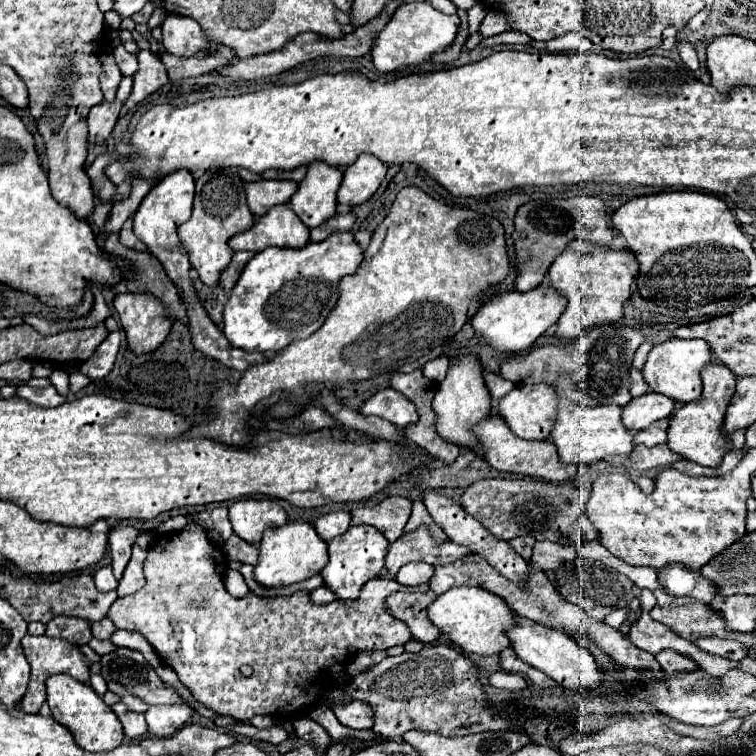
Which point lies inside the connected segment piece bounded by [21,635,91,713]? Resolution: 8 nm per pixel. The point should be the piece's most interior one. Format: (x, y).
(46, 655)

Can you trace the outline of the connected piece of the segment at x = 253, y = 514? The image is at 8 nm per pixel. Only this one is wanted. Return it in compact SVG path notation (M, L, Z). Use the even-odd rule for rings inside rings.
M241 499L229 505L229 519L233 531L241 539L257 545L267 527L281 527L287 523L287 513L271 499Z

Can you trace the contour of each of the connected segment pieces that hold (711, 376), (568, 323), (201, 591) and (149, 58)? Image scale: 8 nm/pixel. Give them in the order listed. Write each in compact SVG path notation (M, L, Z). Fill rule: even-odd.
M711 363L701 371L701 377L703 377L703 395L697 401L687 403L673 413L667 431L669 435L667 445L673 453L681 455L683 459L689 459L705 467L719 467L717 463L721 463L723 455L733 447L733 443L729 443L729 437L723 435L723 421L735 391L735 375L727 367Z
M573 241L555 257L549 267L549 285L567 297L567 309L557 321L555 335L561 339L577 339L585 335L591 325L605 321L619 321L623 317L623 303L631 295L631 283L639 273L639 261L629 249L613 249L589 241Z
M191 523L177 533L157 535L143 563L145 587L133 595L115 599L107 617L121 629L141 633L159 653L161 661L179 675L187 689L191 689L199 703L219 715L229 715L239 721L249 721L255 715L281 715L291 719L309 715L313 709L311 705L317 705L323 699L319 683L329 679L335 663L347 665L361 651L389 649L405 645L411 639L409 627L385 613L385 597L393 591L429 591L427 585L403 587L397 581L375 577L361 589L361 595L355 601L337 599L327 605L315 605L305 591L297 591L289 597L257 597L247 593L237 599L225 589L225 569L225 557L199 525ZM243 665L253 667L249 679L239 671Z
M139 51L137 59L139 59L139 69L133 75L133 91L125 101L125 109L135 107L147 95L155 93L157 89L161 89L169 81L167 69L157 55L153 55L151 51Z

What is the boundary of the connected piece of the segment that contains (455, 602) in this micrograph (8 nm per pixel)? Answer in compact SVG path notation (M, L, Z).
M457 587L445 595L439 595L437 601L429 605L429 619L469 655L499 655L503 649L511 647L505 631L517 623L515 617L517 613L511 611L505 601L477 587Z

